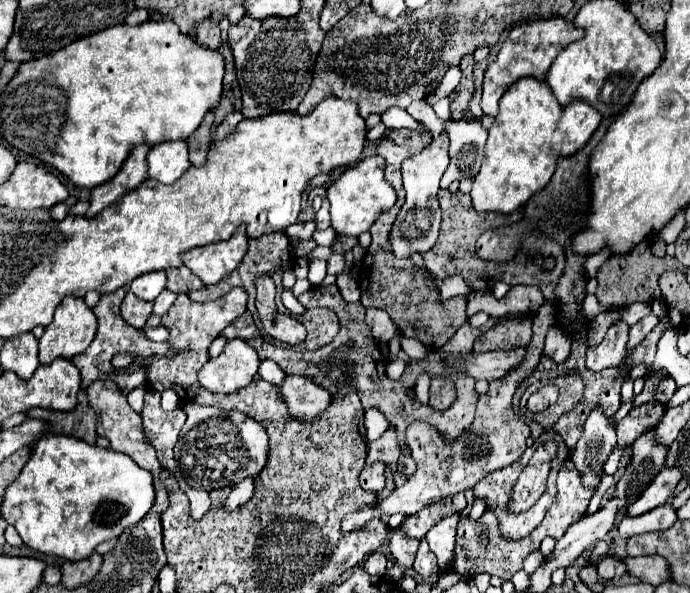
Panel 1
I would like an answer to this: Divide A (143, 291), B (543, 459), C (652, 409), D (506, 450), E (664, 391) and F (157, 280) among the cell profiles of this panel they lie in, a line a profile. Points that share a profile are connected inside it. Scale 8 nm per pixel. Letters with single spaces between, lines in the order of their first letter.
A F
B
C
D
E

